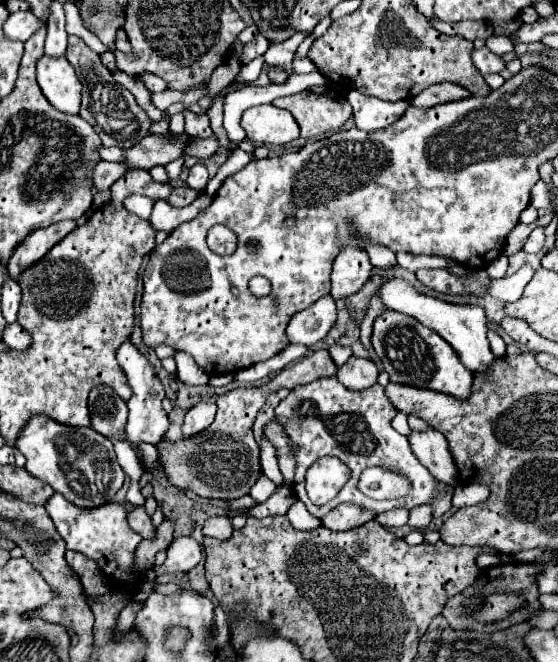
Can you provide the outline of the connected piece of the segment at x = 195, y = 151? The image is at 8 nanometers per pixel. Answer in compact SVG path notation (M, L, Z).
M210 136L206 140L192 142L192 146L188 146L188 156L196 156L200 160L206 160L206 158L210 158L216 152L216 148L218 148L216 146L216 138Z

